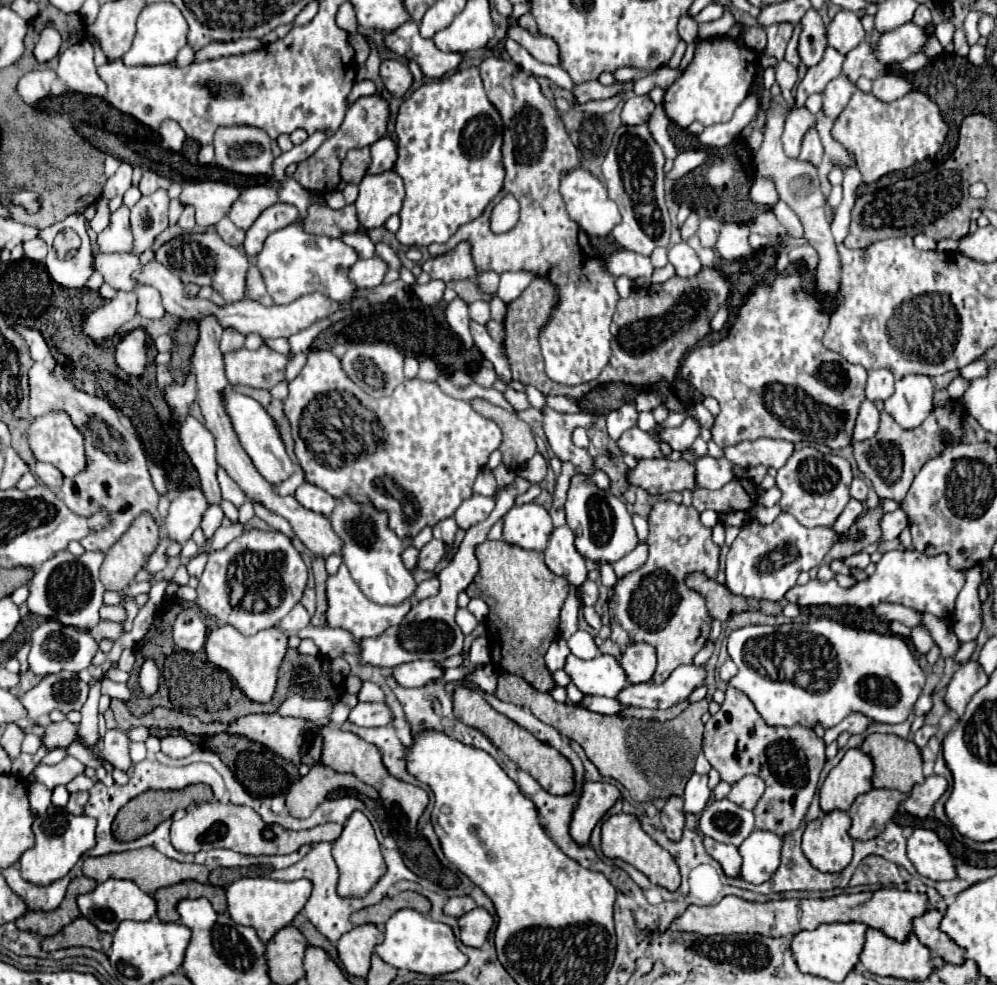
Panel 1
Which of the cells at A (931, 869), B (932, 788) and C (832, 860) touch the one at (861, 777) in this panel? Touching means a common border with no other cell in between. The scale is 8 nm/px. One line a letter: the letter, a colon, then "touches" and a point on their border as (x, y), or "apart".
A: apart
B: apart
C: touches (836, 810)

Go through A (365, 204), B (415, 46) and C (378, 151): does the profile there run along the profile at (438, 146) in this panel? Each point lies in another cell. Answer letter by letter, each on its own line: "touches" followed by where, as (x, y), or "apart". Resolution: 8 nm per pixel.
A: touches (403, 188)
B: touches (435, 79)
C: touches (396, 155)

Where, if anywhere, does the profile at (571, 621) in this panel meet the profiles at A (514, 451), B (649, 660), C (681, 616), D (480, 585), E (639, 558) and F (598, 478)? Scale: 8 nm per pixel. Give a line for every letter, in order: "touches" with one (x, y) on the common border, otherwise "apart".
A: apart
B: apart
C: apart
D: touches (560, 610)
E: apart
F: apart

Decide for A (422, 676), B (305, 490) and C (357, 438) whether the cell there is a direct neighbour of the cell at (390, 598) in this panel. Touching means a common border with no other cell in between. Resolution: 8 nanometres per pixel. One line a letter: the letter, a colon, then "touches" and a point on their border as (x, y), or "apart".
A: apart
B: touches (333, 509)
C: touches (377, 510)

